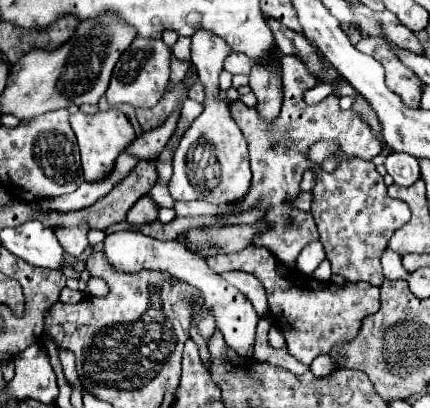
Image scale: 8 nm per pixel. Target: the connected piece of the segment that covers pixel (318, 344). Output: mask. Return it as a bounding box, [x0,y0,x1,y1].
[207,246,381,364]

